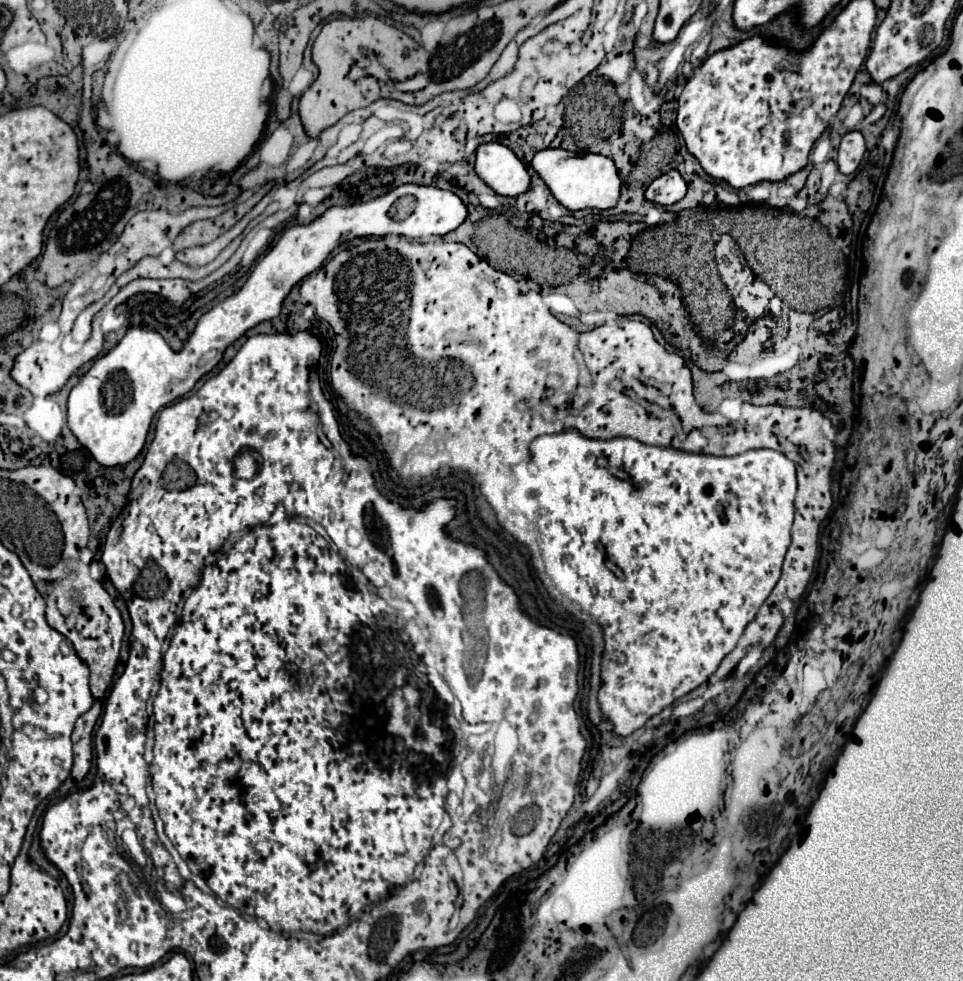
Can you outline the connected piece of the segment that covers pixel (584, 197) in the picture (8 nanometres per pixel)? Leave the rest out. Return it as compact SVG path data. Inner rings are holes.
M546 148L534 154L532 168L546 182L554 198L568 210L584 210L598 208L608 210L614 208L620 196L620 178L614 162L600 154L584 154L584 152L568 152L560 148Z

